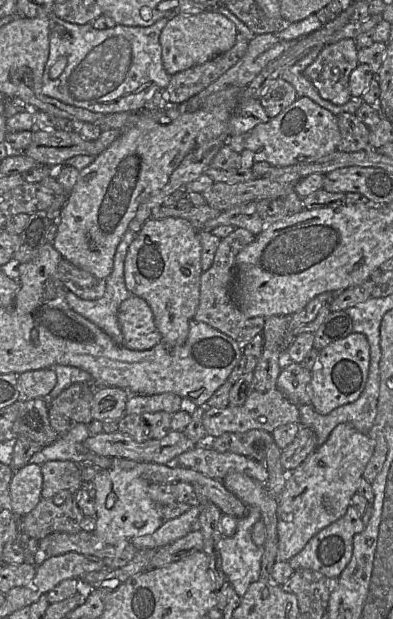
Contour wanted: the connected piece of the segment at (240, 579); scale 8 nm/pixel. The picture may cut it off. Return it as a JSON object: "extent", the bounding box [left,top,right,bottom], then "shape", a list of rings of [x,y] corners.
{"extent":[218,507,263,598],"shape":[[[248,507],[247,515],[237,520],[235,533],[218,543],[222,571],[240,598],[260,578],[263,548],[252,540],[253,525],[260,519],[260,511]]]}

